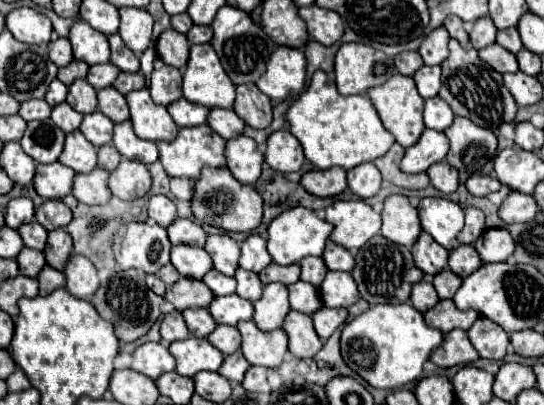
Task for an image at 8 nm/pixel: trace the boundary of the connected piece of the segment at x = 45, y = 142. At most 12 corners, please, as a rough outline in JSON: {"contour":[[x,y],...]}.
{"contour":[[52,120],[30,122],[20,144],[38,164],[56,162],[66,134]]}

